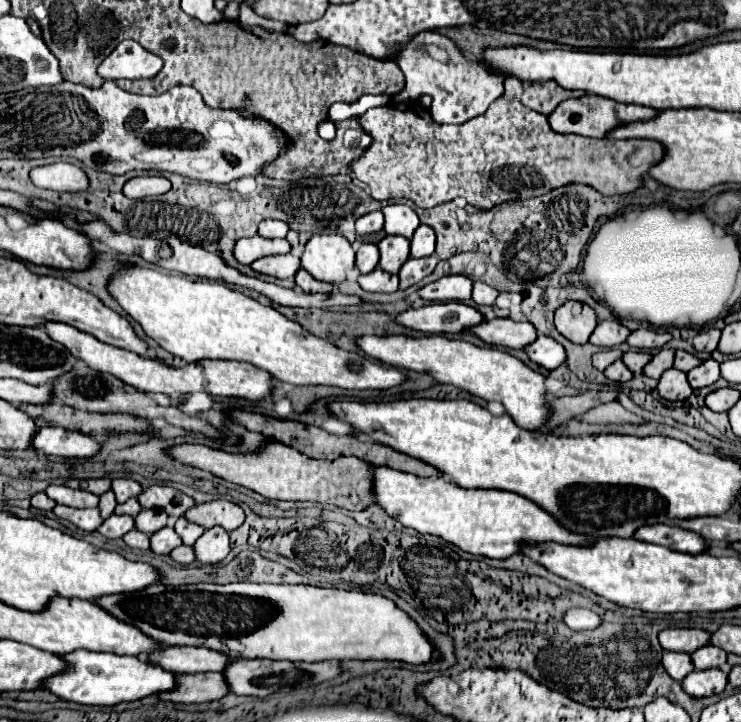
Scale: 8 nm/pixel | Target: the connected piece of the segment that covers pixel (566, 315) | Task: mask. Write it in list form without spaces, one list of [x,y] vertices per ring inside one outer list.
[[[566,302],[556,310],[556,330],[574,344],[586,344],[594,328],[598,326],[596,314],[588,304]]]

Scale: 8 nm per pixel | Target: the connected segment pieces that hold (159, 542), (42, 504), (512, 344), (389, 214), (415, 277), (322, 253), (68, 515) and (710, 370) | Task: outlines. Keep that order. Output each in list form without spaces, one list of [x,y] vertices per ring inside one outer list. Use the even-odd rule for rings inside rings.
[[[168,526],[150,536],[150,550],[154,554],[168,554],[174,548],[178,548],[180,544],[182,544],[180,536],[174,532],[174,528],[168,528]]]
[[[38,492],[32,496],[32,506],[38,510],[52,510],[56,506],[56,502],[52,498],[48,498],[44,492]]]
[[[510,318],[486,320],[480,326],[474,326],[472,332],[486,344],[512,350],[526,348],[530,342],[536,340],[536,328],[530,322],[514,322]]]
[[[388,204],[382,208],[384,212],[384,230],[386,234],[396,234],[404,238],[412,238],[414,230],[420,226],[416,212],[404,204]]]
[[[432,256],[408,258],[406,264],[402,266],[402,270],[398,272],[398,276],[400,276],[400,290],[406,290],[406,288],[418,284],[424,276],[428,276],[434,270],[436,264],[438,264],[438,260],[432,258]]]
[[[314,234],[306,242],[306,246],[304,246],[302,268],[308,270],[316,280],[340,284],[346,278],[346,272],[354,268],[354,250],[352,250],[352,244],[342,234]]]
[[[58,504],[54,508],[54,514],[62,520],[72,522],[74,526],[78,526],[80,530],[86,530],[86,532],[94,532],[104,522],[98,508],[70,508],[70,506]]]
[[[706,360],[702,362],[700,366],[696,366],[694,370],[688,372],[688,382],[690,386],[696,390],[696,388],[704,388],[704,386],[710,386],[714,384],[716,380],[720,378],[720,370],[718,370],[718,362],[716,360]]]

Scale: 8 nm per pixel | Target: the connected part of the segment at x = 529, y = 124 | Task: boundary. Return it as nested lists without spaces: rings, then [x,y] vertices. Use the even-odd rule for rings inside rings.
[[[510,80],[506,84],[506,94],[500,102],[494,102],[484,114],[452,126],[452,124],[436,124],[430,112],[422,112],[420,104],[410,100],[404,104],[388,104],[380,108],[372,108],[364,112],[358,122],[366,134],[372,136],[372,144],[362,152],[360,158],[350,162],[350,172],[370,186],[374,200],[388,198],[408,198],[420,208],[434,208],[436,204],[454,200],[458,196],[466,198],[468,204],[478,208],[494,208],[502,202],[510,200],[528,200],[534,196],[546,194],[546,190],[580,182],[596,188],[604,196],[634,192],[646,174],[660,158],[664,148],[654,140],[596,140],[584,138],[578,134],[560,134],[548,126],[544,114],[528,110],[520,100],[522,84]],[[638,154],[644,154],[644,162],[640,164]]]

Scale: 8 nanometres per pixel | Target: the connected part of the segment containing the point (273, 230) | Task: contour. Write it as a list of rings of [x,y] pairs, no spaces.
[[[264,220],[264,222],[260,222],[258,234],[264,238],[286,238],[288,230],[290,230],[288,224],[282,220]]]

